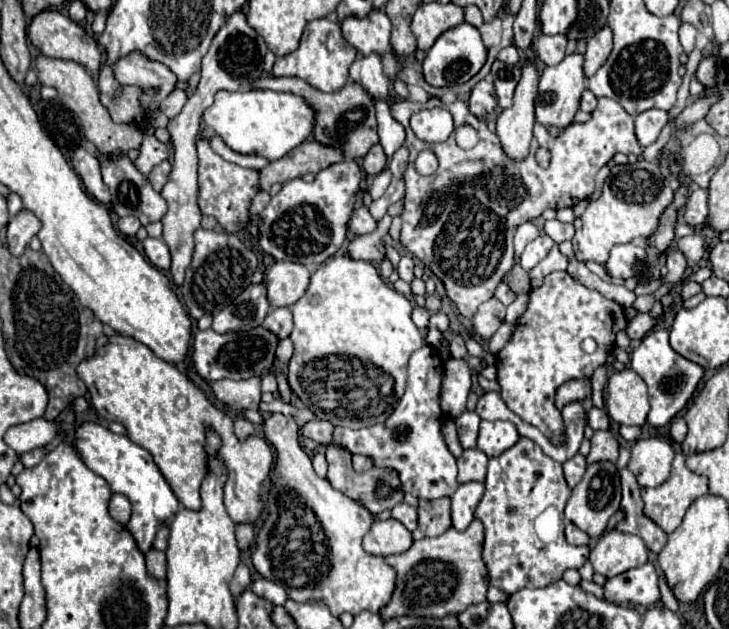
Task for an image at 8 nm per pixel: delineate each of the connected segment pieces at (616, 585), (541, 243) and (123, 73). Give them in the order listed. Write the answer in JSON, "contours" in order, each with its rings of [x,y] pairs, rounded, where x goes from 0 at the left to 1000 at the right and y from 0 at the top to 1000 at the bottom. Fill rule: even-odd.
{"contours":[[[[893,893],[877,903],[866,903],[844,919],[835,919],[827,938],[830,938],[830,954],[844,960],[868,957],[868,960],[896,963],[907,954],[904,916]]],[[[742,372],[739,378],[734,378],[731,385],[723,388],[720,401],[715,404],[712,420],[717,423],[717,429],[728,429],[728,426],[734,426],[734,423],[753,404],[753,397],[756,397],[759,391],[761,391],[761,385],[759,385],[753,375]]],[[[180,83],[171,92],[163,92],[152,102],[155,121],[163,134],[191,137],[196,143],[221,140],[224,149],[235,149],[240,143],[240,118],[221,99],[202,92],[196,83]]]]}

